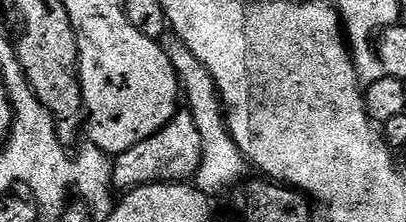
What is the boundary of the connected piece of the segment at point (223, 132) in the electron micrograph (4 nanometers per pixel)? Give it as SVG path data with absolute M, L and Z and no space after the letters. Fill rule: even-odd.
M179 39L167 42L168 58L176 68L176 78L180 81L180 88L186 98L186 107L194 115L194 123L198 123L198 131L202 131L202 151L204 158L194 178L195 188L209 195L216 195L219 189L227 185L235 186L245 180L246 162L242 151L234 143L234 139L228 133L228 122L224 116L224 110L220 103L220 95L216 92L216 84L206 71L206 67ZM188 97L188 101L187 101Z

